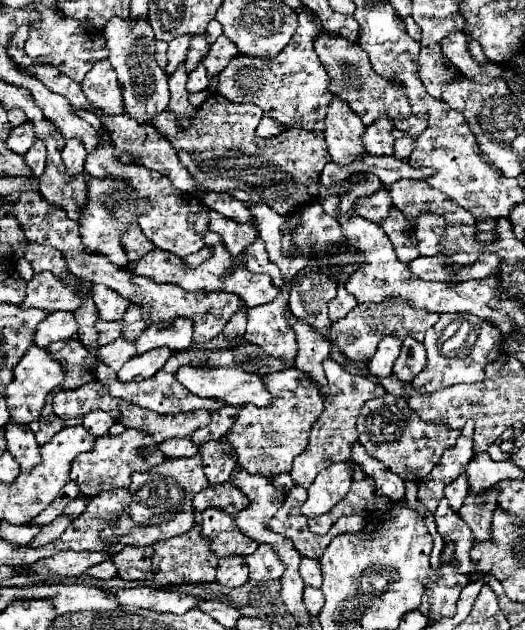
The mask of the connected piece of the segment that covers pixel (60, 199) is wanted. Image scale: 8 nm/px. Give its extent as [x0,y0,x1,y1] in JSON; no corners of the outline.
[40,137,86,221]

